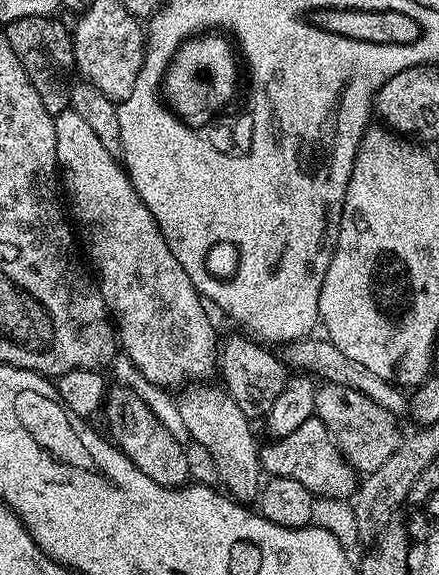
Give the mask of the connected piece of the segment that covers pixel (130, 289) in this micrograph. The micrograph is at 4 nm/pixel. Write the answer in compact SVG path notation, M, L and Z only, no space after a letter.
M66 109L54 118L54 130L64 197L72 217L74 212L76 225L78 220L80 241L88 257L90 252L89 260L98 264L97 276L100 278L102 298L106 300L106 308L112 314L121 352L138 368L141 380L151 385L182 387L191 379L210 379L208 377L215 376L216 350L220 345L220 337L214 334L214 325L206 314L204 298L188 279L184 267L176 263L172 251L168 251L168 243L156 219L152 219L148 207L144 207L140 195L132 187L123 162L106 150L104 143L100 143L100 138L96 136L96 131L92 131L90 124L76 115L74 109Z

